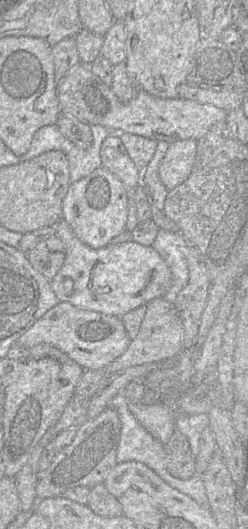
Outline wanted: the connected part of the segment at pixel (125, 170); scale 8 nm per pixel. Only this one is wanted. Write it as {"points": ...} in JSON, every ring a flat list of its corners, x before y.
{"points":[[107,136,100,148,101,165,115,175,127,190,140,184,140,172,129,157,119,136]]}

